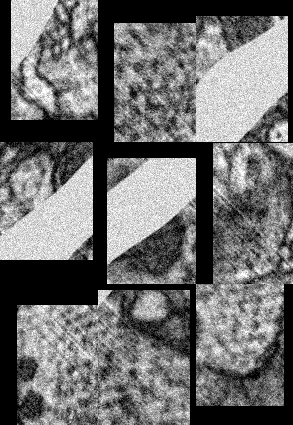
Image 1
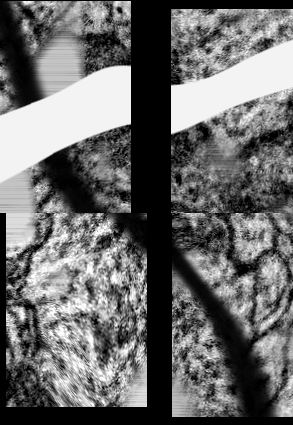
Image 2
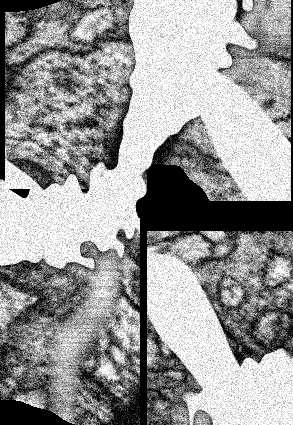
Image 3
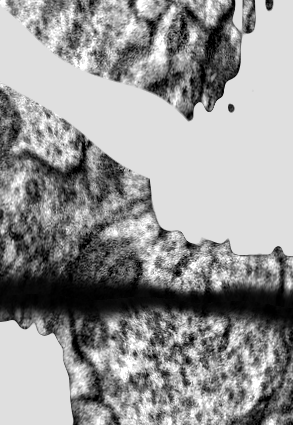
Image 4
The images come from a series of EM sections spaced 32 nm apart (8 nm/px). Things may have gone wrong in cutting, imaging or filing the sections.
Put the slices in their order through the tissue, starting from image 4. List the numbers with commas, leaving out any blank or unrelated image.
4, 1, 2, 3

